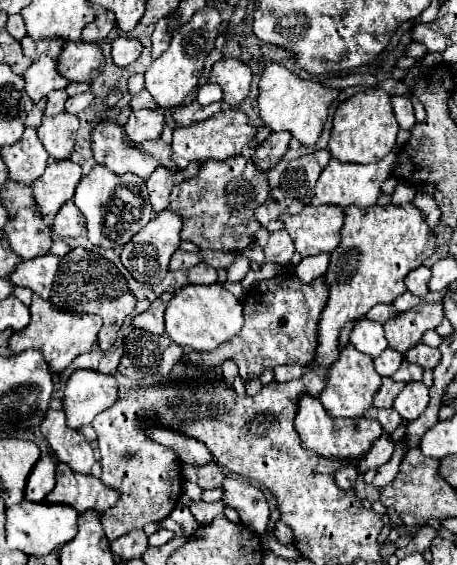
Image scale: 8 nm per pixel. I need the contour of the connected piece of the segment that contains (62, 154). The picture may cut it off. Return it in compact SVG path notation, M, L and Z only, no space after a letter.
M62 112L52 118L44 116L38 128L38 138L54 160L66 160L74 150L74 144L76 144L74 138L76 138L78 126L80 126L78 116L68 112Z

